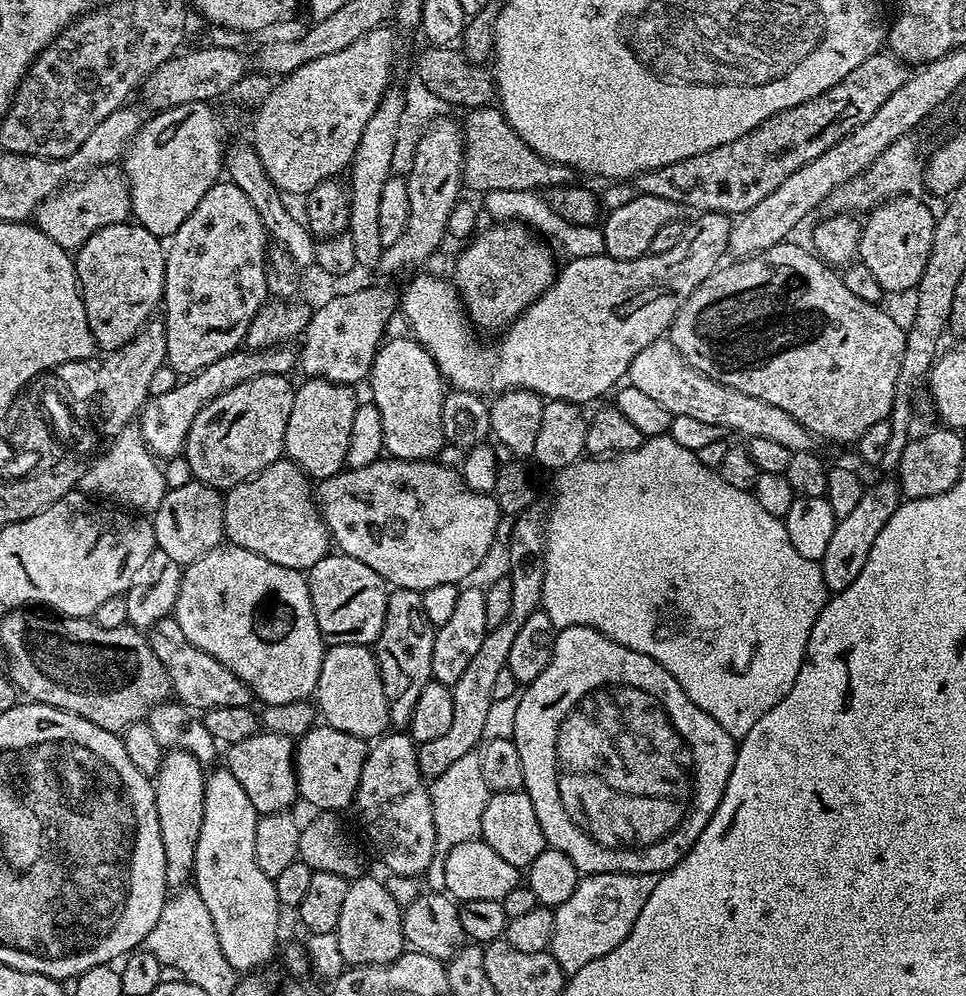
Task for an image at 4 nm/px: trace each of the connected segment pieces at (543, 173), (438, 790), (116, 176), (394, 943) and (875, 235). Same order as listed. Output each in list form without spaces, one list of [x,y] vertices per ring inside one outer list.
[[[499,107],[473,108],[462,120],[464,133],[464,179],[479,194],[494,190],[536,192],[573,183],[573,169],[564,164],[553,164],[542,158],[508,125],[508,119]]]
[[[479,751],[462,755],[444,774],[433,779],[429,796],[434,814],[435,856],[424,875],[424,882],[427,882],[425,885],[429,889],[445,889],[444,860],[450,850],[464,841],[479,837],[482,812],[486,808],[486,802],[489,801],[491,793],[482,775]]]
[[[104,166],[43,200],[34,213],[34,224],[46,238],[58,242],[58,246],[75,250],[82,247],[90,234],[102,230],[102,226],[125,223],[131,211],[132,195],[123,171],[116,166]]]
[[[361,874],[351,881],[335,930],[345,965],[390,964],[406,951],[402,905],[392,897],[387,883]]]
[[[905,194],[878,205],[867,213],[860,229],[859,263],[864,264],[866,270],[874,274],[874,278],[878,278],[878,286],[882,286],[888,294],[892,292],[911,293],[916,283],[922,278],[922,270],[926,270],[926,258],[930,258],[930,242],[934,242],[936,216],[920,201],[914,199],[916,198],[913,195]]]

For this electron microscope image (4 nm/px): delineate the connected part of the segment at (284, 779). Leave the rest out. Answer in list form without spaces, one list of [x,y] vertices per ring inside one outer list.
[[[260,730],[256,735],[231,745],[227,752],[226,768],[238,780],[257,813],[286,812],[293,807],[292,803],[297,803],[294,744],[289,737]]]

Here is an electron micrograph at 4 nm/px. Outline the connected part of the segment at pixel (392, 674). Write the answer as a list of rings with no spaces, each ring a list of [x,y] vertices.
[[[392,588],[388,594],[384,625],[374,645],[374,655],[388,699],[388,723],[393,729],[407,729],[422,690],[432,680],[435,637],[434,627],[423,610],[421,593]]]

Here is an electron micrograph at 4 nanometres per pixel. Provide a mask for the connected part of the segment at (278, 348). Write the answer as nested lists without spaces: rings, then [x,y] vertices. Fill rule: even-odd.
[[[276,344],[273,348],[237,350],[228,356],[223,356],[218,362],[206,366],[201,372],[194,372],[191,376],[181,379],[166,394],[151,397],[140,409],[138,417],[140,434],[149,451],[156,458],[181,455],[190,426],[204,404],[218,398],[218,394],[255,376],[288,376],[291,368],[295,369],[298,364],[297,353],[293,349],[291,352],[290,349],[288,344]]]

